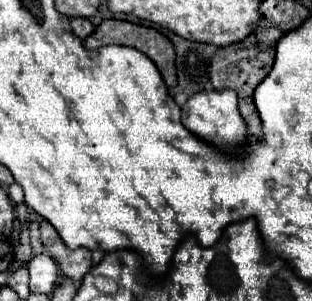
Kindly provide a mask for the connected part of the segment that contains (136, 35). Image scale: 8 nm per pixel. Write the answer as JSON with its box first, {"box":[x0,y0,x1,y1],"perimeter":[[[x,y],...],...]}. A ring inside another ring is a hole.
{"box":[85,20,177,86],"perimeter":[[[103,20],[101,26],[85,40],[85,48],[101,48],[107,44],[123,44],[133,46],[139,52],[147,54],[155,66],[159,68],[165,84],[177,86],[177,72],[175,72],[175,46],[167,36],[163,36],[155,28],[147,28],[141,24],[125,22],[125,20]]]}

